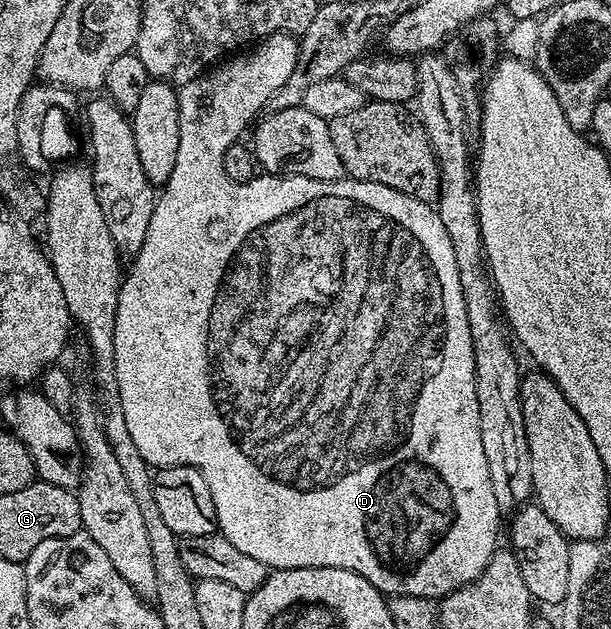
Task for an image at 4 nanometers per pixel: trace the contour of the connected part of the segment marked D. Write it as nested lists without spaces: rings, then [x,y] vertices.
[[[277,32],[275,36],[265,36],[248,51],[233,55],[219,66],[213,66],[201,72],[190,82],[179,85],[176,93],[180,109],[178,110],[178,158],[174,158],[174,174],[170,174],[170,178],[162,186],[162,191],[154,206],[154,214],[150,218],[150,230],[146,230],[146,242],[142,242],[142,250],[138,250],[131,261],[132,269],[129,272],[127,269],[126,275],[121,279],[118,294],[118,318],[114,322],[114,362],[126,427],[130,430],[130,438],[134,438],[134,446],[138,446],[138,454],[142,454],[142,458],[149,466],[162,469],[173,468],[176,464],[189,464],[191,468],[198,469],[202,478],[206,478],[206,486],[210,486],[210,494],[214,498],[219,535],[234,542],[234,546],[238,546],[242,554],[250,554],[250,558],[258,558],[258,562],[262,562],[270,570],[345,568],[362,574],[362,578],[366,578],[366,582],[370,582],[378,591],[383,592],[385,597],[421,596],[435,601],[437,598],[457,592],[459,588],[467,588],[484,573],[490,558],[498,551],[496,539],[500,536],[500,519],[502,519],[500,507],[494,499],[494,486],[490,486],[490,470],[486,466],[486,450],[482,446],[482,426],[478,414],[478,394],[474,374],[474,346],[468,325],[464,287],[460,284],[458,266],[454,262],[454,246],[450,246],[446,226],[442,226],[442,218],[436,213],[433,205],[423,204],[421,200],[402,194],[390,186],[351,178],[311,180],[295,174],[260,174],[245,184],[235,184],[231,181],[223,170],[223,155],[226,154],[231,144],[243,137],[244,124],[250,123],[251,125],[265,111],[267,100],[279,90],[285,77],[293,73],[299,56],[297,37],[289,36],[286,32]]]

